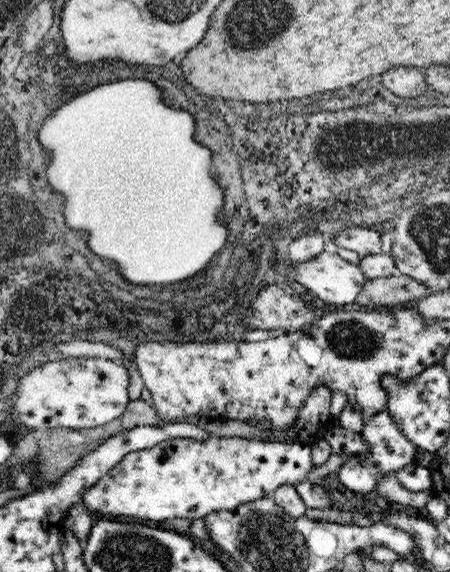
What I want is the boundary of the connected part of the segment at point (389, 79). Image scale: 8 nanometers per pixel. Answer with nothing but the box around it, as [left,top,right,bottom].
[383,67,429,99]

